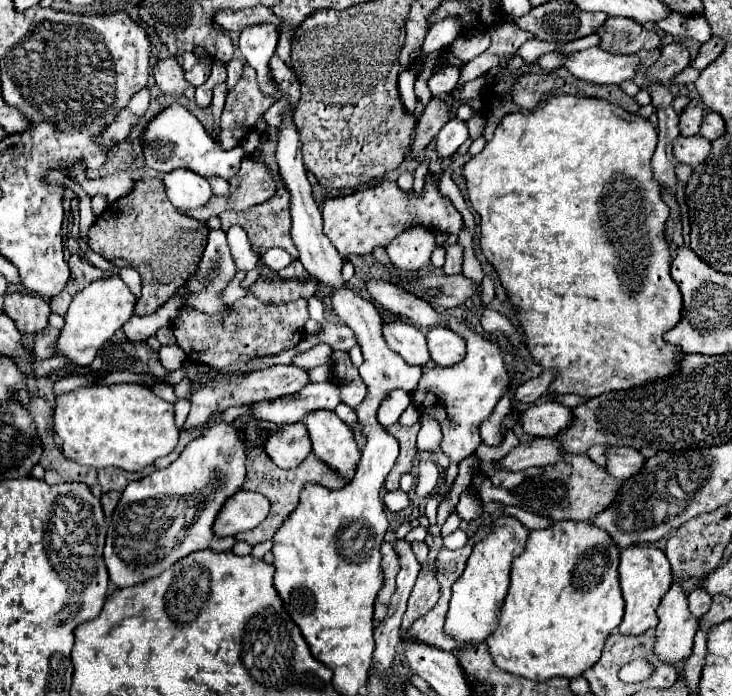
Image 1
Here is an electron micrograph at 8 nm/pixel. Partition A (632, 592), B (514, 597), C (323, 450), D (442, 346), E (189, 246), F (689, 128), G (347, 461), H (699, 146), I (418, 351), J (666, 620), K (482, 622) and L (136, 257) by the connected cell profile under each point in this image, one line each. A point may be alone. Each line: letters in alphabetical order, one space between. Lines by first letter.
A
B
C G
D
E L
F
H
I
J
K

